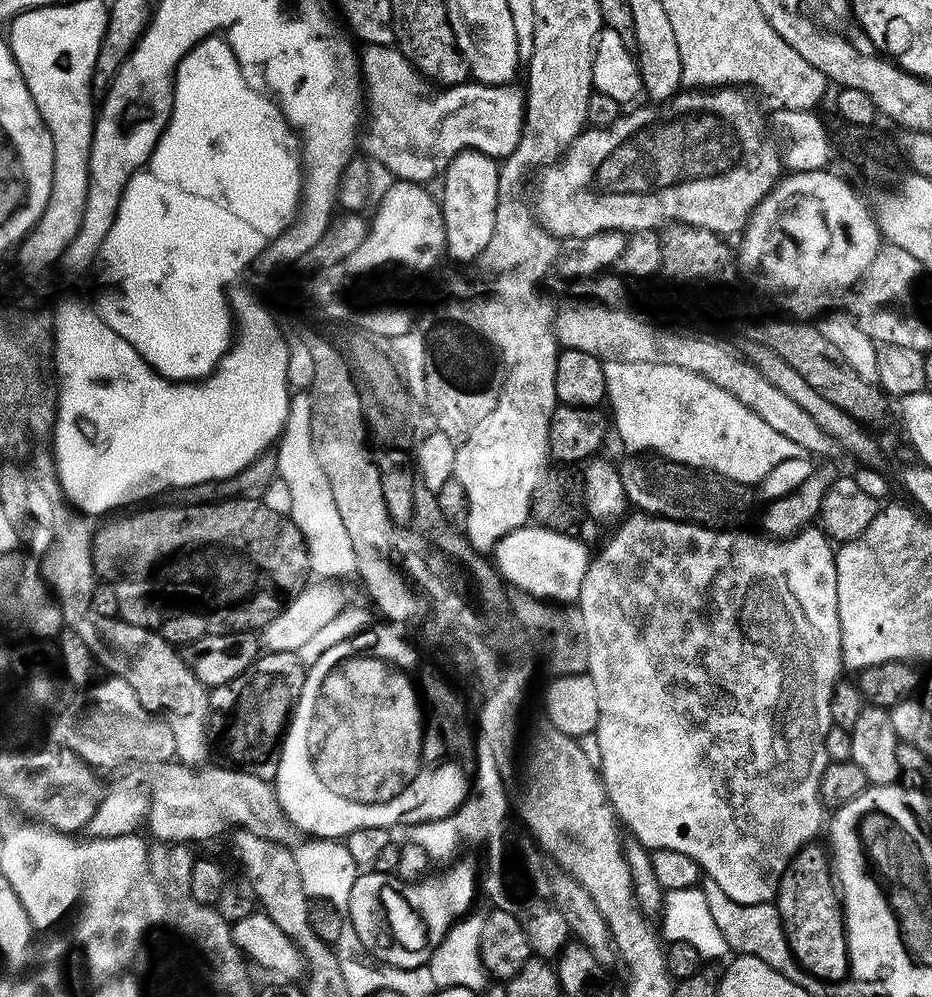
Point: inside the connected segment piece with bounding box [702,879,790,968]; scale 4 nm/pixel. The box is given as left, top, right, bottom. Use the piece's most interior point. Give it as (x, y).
(757, 930)

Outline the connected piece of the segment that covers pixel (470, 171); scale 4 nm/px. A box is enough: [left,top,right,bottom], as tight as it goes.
[442,150,500,264]

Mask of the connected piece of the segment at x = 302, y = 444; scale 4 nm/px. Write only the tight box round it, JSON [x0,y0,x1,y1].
[275,391,356,582]

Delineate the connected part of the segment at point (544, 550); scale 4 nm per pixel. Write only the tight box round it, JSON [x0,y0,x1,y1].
[494,526,590,605]

